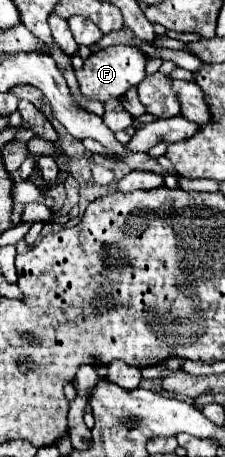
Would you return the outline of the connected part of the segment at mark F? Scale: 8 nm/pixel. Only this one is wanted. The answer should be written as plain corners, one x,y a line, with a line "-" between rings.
112,45
106,49
98,49
88,59
84,59
82,69
76,71
80,91
82,95
90,99
98,99
102,103
112,97
122,97
128,89
140,85
140,81
146,77
146,62
147,58
144,53
132,45

